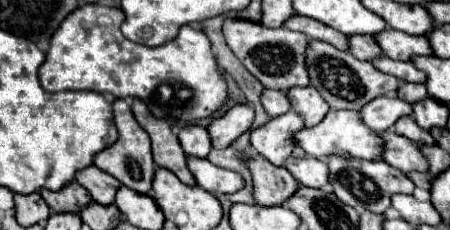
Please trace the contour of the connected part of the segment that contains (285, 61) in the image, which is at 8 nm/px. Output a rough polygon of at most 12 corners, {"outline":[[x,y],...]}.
{"outline":[[244,19],[224,39],[266,87],[308,85],[308,37]]}

